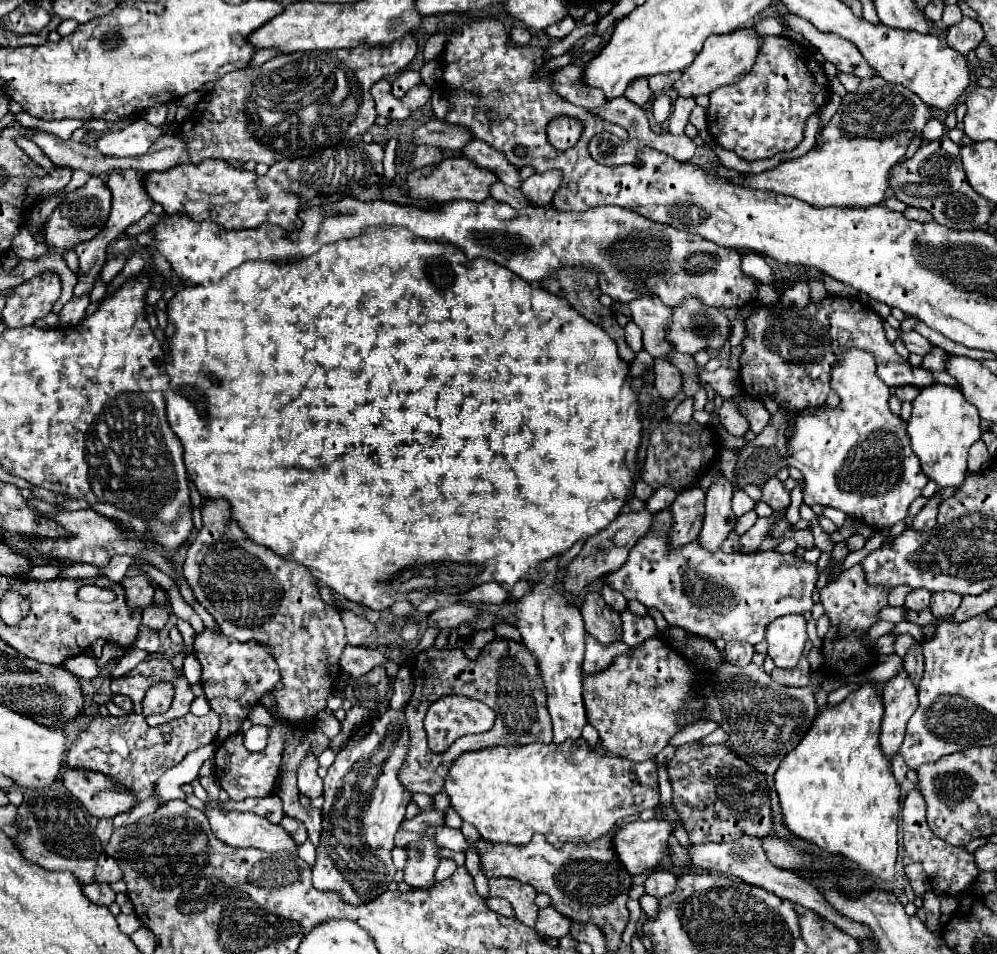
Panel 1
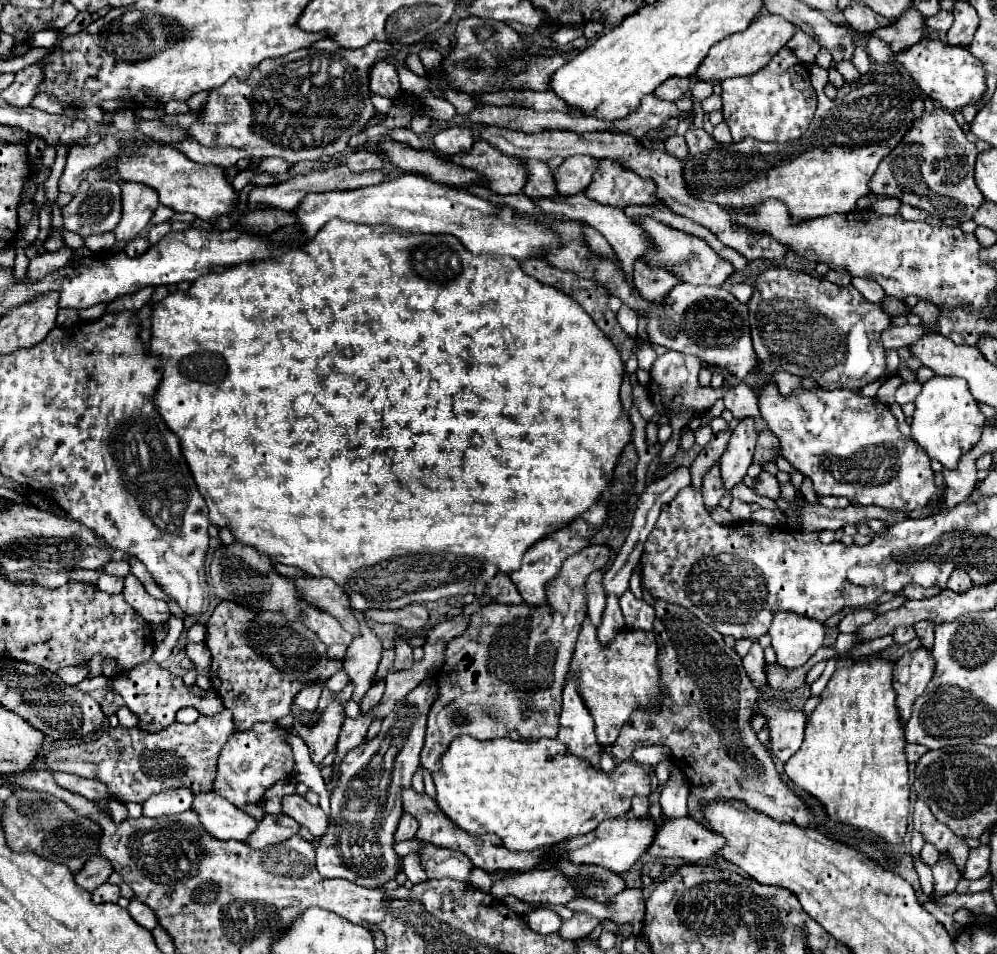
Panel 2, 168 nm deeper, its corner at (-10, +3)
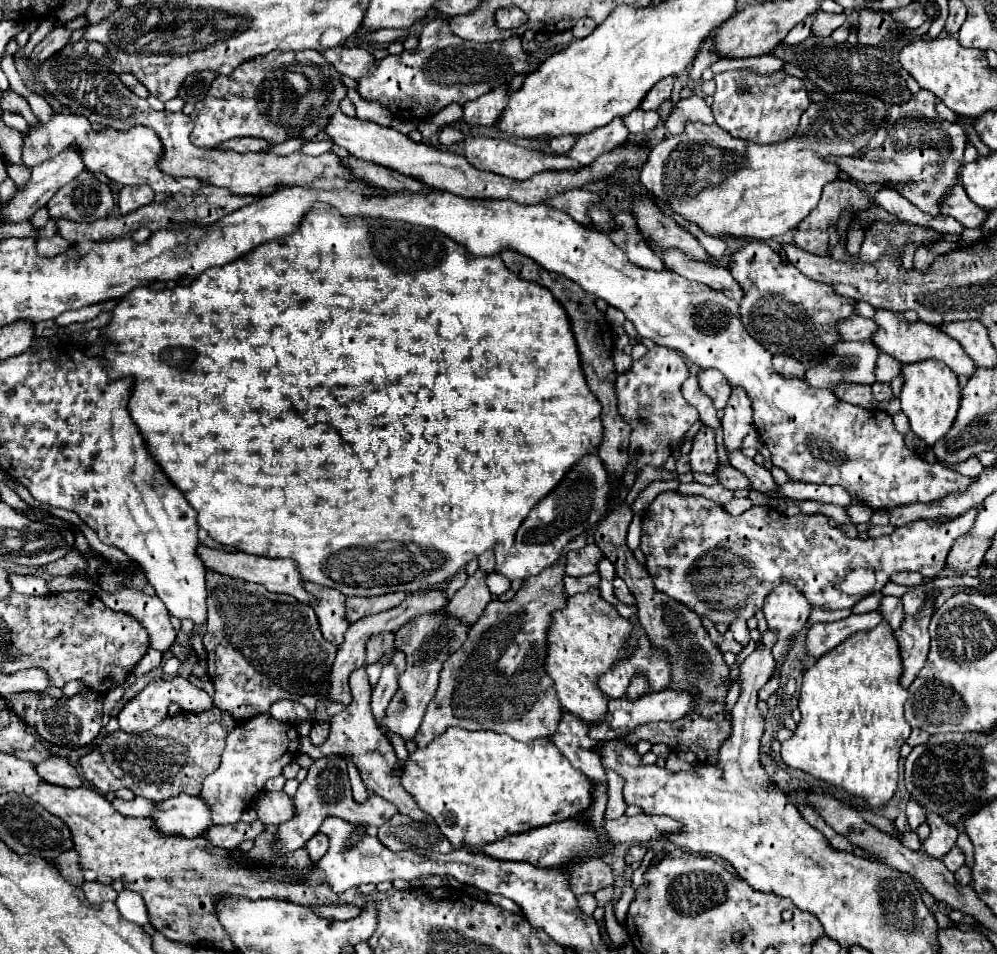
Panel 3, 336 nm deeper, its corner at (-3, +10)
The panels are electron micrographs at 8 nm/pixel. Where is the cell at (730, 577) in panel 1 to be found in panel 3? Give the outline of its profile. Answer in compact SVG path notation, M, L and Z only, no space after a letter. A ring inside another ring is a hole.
M663 492L663 494L659 494L659 496L651 502L651 506L649 506L647 512L645 512L645 518L643 518L643 534L641 534L641 550L643 550L643 554L645 554L645 558L647 558L647 562L645 562L645 564L647 564L647 572L649 572L649 576L653 578L655 586L657 586L661 592L665 592L665 594L669 594L671 598L683 602L687 608L691 608L693 612L697 612L697 614L703 616L703 618L709 618L711 622L733 624L733 622L737 622L737 620L745 620L745 622L747 622L749 618L753 618L755 612L763 608L763 598L765 598L773 588L777 588L777 586L783 584L783 582L795 586L795 588L807 598L807 602L809 602L811 606L819 606L819 608L825 608L825 610L839 610L839 608L853 608L853 606L855 606L859 600L863 600L865 596L869 596L869 594L873 594L873 592L879 592L879 590L887 584L889 576L891 576L895 570L897 570L897 572L901 572L901 570L913 570L913 572L923 574L927 580L933 580L933 578L937 578L937 576L941 574L941 568L945 566L945 558L947 558L949 548L953 546L953 542L955 542L957 538L961 538L961 536L969 536L969 532L973 530L973 524L975 524L977 514L979 514L979 508L971 508L971 510L967 510L965 514L961 514L961 516L949 520L949 522L943 522L943 524L941 524L941 522L937 524L937 520L915 520L915 522L911 522L911 524L905 524L905 526L901 526L901 528L895 528L895 530L893 530L891 534L887 534L887 536L865 538L865 540L861 540L861 538L847 538L837 526L831 526L831 524L827 522L827 516L821 516L821 514L809 516L809 518L797 514L797 516L793 516L793 518L787 518L787 516L781 516L781 514L773 512L773 508L769 508L769 506L753 506L753 508L749 508L747 512L743 512L743 514L739 514L739 516L731 516L731 514L727 514L719 504L715 504L715 502L711 502L711 500L703 498L703 496L685 496L685 494L681 494L681 492Z

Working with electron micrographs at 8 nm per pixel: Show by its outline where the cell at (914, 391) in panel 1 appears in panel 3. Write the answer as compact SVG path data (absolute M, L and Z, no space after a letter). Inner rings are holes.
M875 382L873 384L873 396L883 402L883 400L891 400L893 398L893 392L891 392L891 384L881 384L881 382Z

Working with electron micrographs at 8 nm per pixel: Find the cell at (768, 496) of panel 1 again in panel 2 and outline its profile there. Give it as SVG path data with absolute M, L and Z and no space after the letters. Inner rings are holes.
M762 471L756 479L754 479L754 491L762 497L770 497L770 499L780 499L780 483L774 475Z

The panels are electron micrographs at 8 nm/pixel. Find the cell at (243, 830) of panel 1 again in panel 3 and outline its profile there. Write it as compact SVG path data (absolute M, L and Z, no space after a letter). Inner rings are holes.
M177 794L163 800L151 818L165 836L181 834L185 838L195 838L213 826L209 804L201 796L187 794Z

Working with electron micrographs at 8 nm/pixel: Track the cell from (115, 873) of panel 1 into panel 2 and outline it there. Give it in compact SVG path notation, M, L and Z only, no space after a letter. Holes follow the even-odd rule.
M96 855L96 859L88 859L88 863L84 863L84 867L80 869L80 873L74 875L74 879L80 887L92 893L96 887L108 881L110 873L112 873L112 865L108 863L108 859Z

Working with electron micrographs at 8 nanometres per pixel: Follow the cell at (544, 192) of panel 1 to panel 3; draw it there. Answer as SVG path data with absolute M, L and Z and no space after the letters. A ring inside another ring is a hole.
M613 120L607 126L601 126L589 134L577 136L573 148L567 152L569 158L581 162L583 166L593 164L601 154L615 150L621 142L625 142L629 136L627 128L623 126L623 120Z

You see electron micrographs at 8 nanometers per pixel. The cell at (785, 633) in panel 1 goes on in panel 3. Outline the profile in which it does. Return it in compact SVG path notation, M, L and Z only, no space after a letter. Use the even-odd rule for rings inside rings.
M789 584L777 586L765 598L763 614L767 618L769 630L777 632L777 642L771 652L779 666L791 652L799 632L805 628L809 612L811 608L805 604L805 596L801 596L795 588L789 588Z

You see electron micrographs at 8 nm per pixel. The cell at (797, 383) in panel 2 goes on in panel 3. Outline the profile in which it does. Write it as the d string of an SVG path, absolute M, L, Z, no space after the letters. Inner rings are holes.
M775 356L773 358L773 368L785 378L803 378L805 380L803 364L793 360L791 356Z

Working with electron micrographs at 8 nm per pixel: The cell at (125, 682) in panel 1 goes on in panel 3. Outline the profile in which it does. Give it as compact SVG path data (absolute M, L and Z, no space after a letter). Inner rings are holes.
M171 676L171 678L163 678L163 680L153 680L149 682L133 700L129 700L121 712L117 714L117 720L119 720L119 728L129 732L129 734L141 734L153 726L157 726L161 720L165 720L169 716L169 704L179 704L179 708L183 712L191 712L191 714L199 714L199 712L205 712L213 706L213 700L211 696L193 686L189 680L181 678L181 676Z

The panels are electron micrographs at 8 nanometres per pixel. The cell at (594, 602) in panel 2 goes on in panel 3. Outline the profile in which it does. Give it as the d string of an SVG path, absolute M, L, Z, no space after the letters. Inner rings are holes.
M595 542L583 546L577 552L567 554L567 574L573 578L581 578L587 574L597 572L597 564L603 560L601 548L597 548Z

